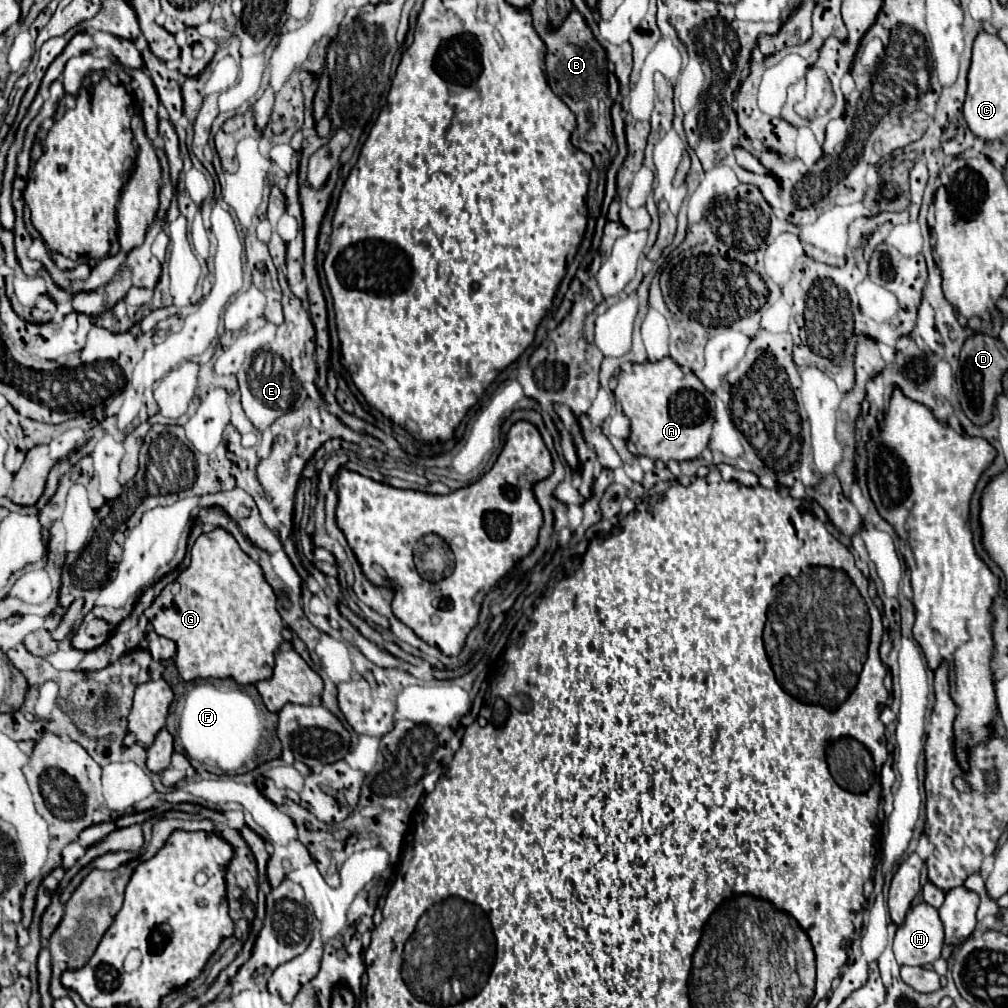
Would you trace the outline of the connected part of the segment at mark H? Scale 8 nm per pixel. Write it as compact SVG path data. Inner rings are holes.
M928 903L914 905L894 937L894 955L900 965L930 965L942 955L944 927L938 911Z

